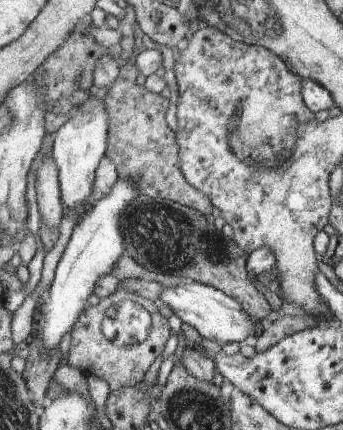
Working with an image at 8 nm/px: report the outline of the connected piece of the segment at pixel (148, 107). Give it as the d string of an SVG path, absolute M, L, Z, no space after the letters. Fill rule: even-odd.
M126 62L114 85L107 91L104 104L110 114L109 144L105 157L116 164L123 180L138 182L140 191L147 196L162 196L168 200L196 208L204 215L214 212L212 200L188 182L180 164L178 138L166 122L169 102L161 94L146 90L138 84L137 64Z

